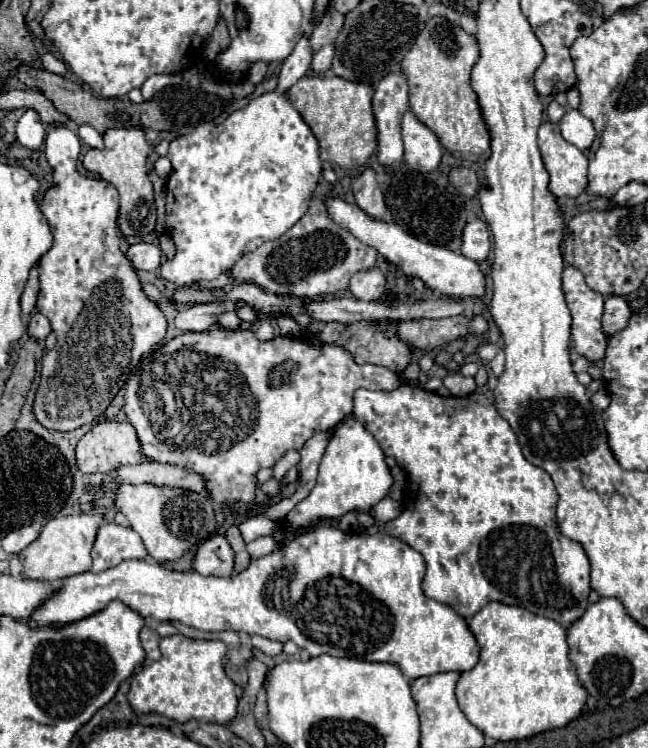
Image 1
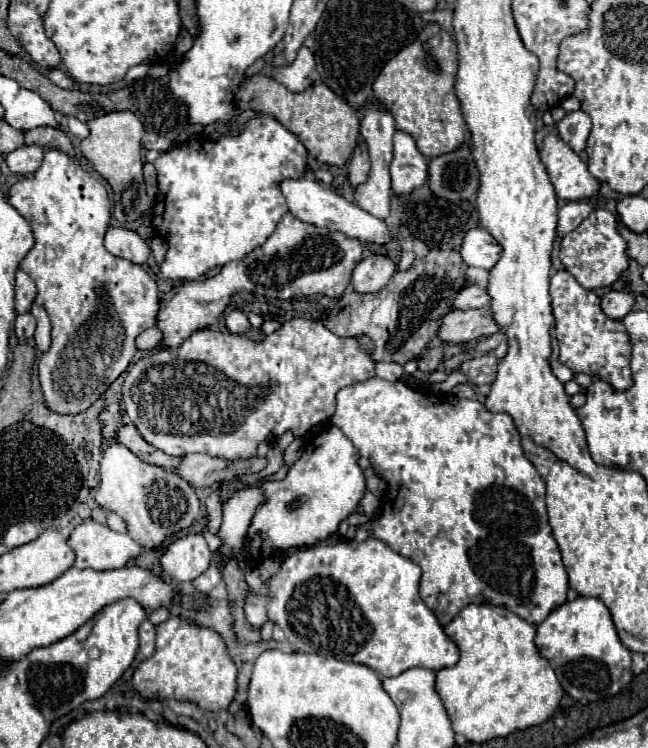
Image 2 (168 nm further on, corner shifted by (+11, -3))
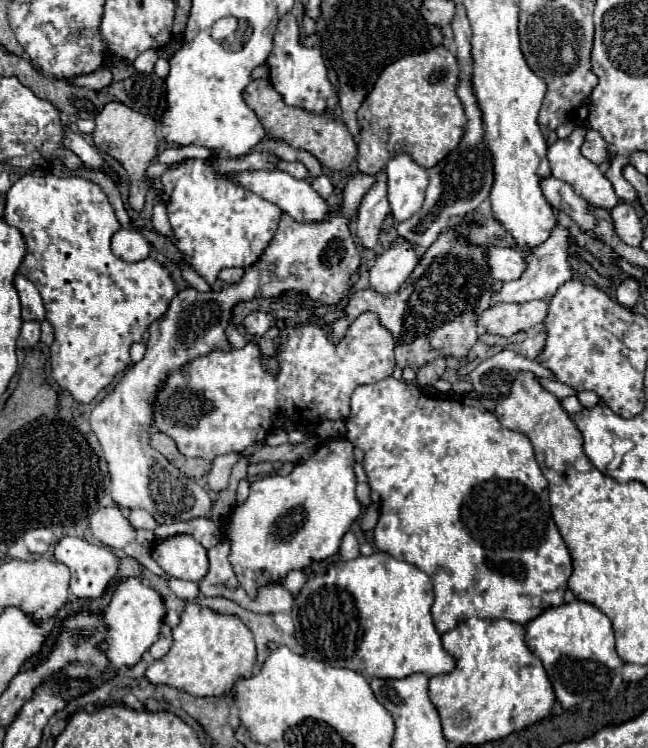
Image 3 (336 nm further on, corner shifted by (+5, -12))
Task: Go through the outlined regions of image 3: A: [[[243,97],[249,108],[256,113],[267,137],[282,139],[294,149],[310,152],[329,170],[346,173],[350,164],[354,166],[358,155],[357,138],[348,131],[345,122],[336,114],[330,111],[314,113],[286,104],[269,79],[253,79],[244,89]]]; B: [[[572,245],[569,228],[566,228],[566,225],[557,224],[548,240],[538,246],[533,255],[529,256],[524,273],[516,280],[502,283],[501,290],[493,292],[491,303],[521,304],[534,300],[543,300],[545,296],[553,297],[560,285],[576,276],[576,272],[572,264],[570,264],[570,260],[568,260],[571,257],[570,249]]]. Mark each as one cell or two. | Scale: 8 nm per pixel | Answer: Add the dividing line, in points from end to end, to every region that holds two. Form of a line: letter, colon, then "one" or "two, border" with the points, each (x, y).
A: one
B: one

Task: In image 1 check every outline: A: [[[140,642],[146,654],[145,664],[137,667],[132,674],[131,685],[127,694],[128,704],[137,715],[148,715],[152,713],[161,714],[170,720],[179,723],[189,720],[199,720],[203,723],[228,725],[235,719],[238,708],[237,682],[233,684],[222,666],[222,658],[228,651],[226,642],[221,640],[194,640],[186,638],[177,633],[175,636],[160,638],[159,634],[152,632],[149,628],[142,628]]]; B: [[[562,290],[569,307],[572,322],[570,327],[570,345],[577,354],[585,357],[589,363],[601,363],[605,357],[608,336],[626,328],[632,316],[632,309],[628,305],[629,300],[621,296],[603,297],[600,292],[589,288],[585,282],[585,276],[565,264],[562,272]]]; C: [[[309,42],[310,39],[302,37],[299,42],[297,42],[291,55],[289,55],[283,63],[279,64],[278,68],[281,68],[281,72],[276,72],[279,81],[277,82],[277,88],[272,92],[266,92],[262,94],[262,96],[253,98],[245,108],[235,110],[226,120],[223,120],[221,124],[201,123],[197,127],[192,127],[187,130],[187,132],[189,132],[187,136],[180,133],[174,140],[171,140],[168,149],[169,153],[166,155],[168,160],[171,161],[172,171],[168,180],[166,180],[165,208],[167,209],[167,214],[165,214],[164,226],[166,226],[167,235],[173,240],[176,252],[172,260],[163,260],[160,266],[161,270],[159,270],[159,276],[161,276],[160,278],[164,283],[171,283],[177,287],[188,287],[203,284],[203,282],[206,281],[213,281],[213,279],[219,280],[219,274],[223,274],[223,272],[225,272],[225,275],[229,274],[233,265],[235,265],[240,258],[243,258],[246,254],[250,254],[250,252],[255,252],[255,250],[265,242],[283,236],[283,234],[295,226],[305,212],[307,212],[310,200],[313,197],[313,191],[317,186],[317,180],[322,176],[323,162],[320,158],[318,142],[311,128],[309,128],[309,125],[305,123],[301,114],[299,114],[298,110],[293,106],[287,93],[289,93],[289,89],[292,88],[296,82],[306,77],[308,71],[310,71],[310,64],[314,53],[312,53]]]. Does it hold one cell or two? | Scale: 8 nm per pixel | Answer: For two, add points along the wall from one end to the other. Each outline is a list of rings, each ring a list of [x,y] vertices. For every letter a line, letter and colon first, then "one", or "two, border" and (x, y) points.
A: two, border (160, 638), (158, 644), (160, 655), (152, 662), (145, 662)
B: two, border (606, 297), (603, 300), (601, 329), (607, 336)
C: one

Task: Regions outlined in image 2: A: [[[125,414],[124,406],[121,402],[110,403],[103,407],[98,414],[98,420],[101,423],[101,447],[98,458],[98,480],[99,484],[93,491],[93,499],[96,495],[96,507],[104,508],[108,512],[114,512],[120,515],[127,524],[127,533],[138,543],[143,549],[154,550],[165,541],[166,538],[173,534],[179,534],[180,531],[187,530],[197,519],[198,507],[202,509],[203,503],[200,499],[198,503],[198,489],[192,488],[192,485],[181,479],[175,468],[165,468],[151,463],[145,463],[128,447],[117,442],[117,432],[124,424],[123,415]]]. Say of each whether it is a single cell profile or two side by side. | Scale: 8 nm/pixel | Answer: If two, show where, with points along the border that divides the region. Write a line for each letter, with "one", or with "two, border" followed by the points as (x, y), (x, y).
A: one

